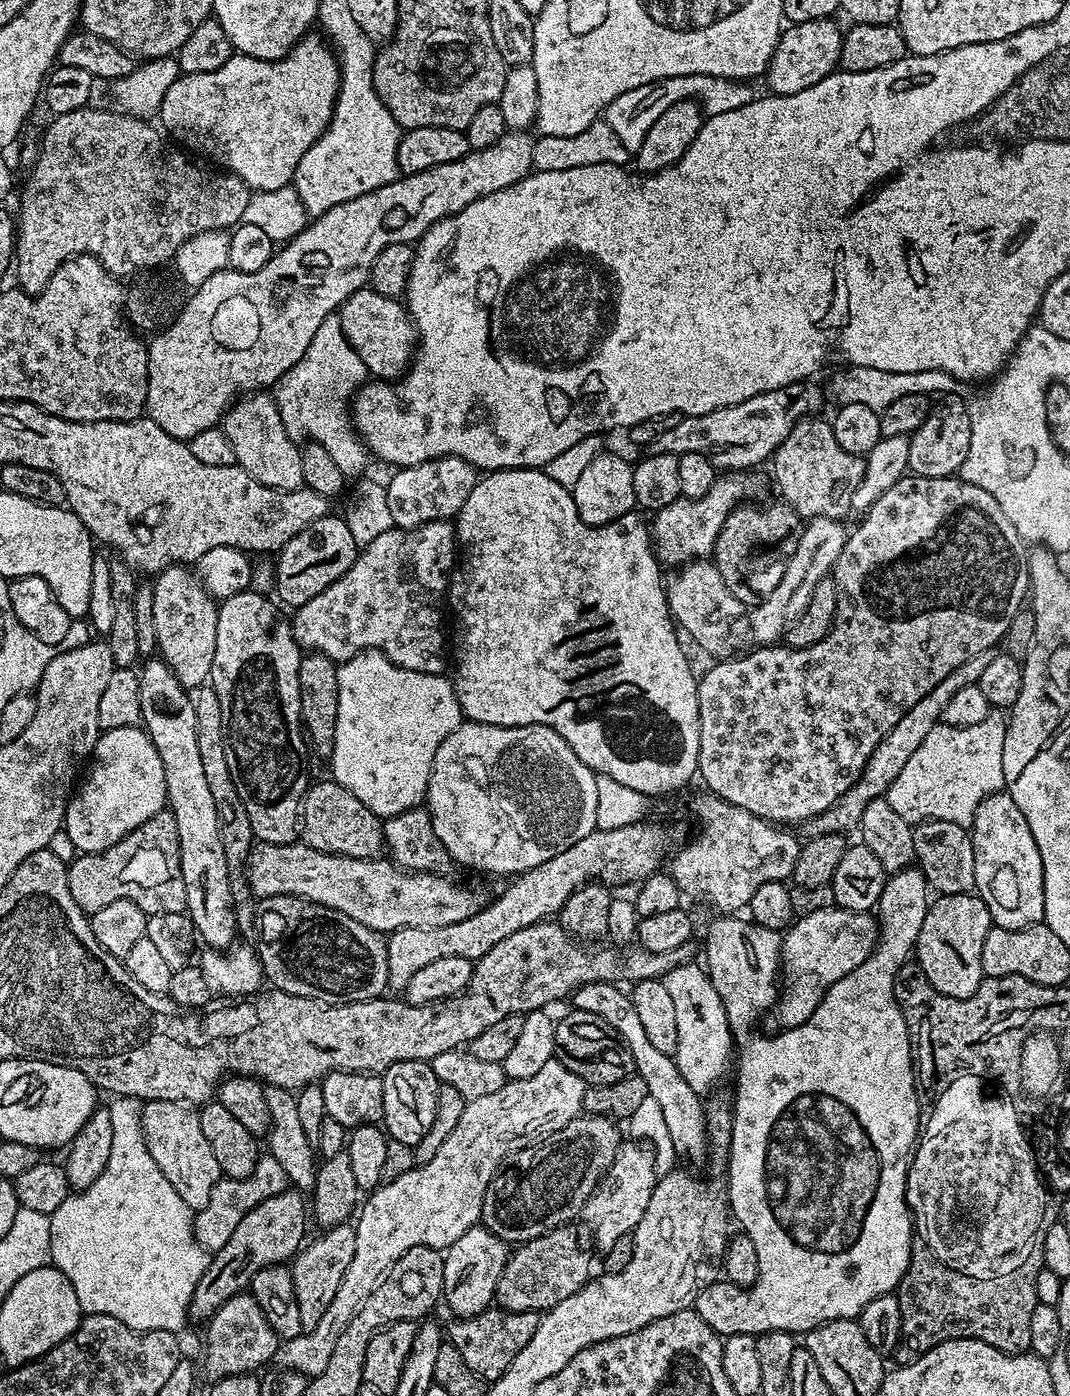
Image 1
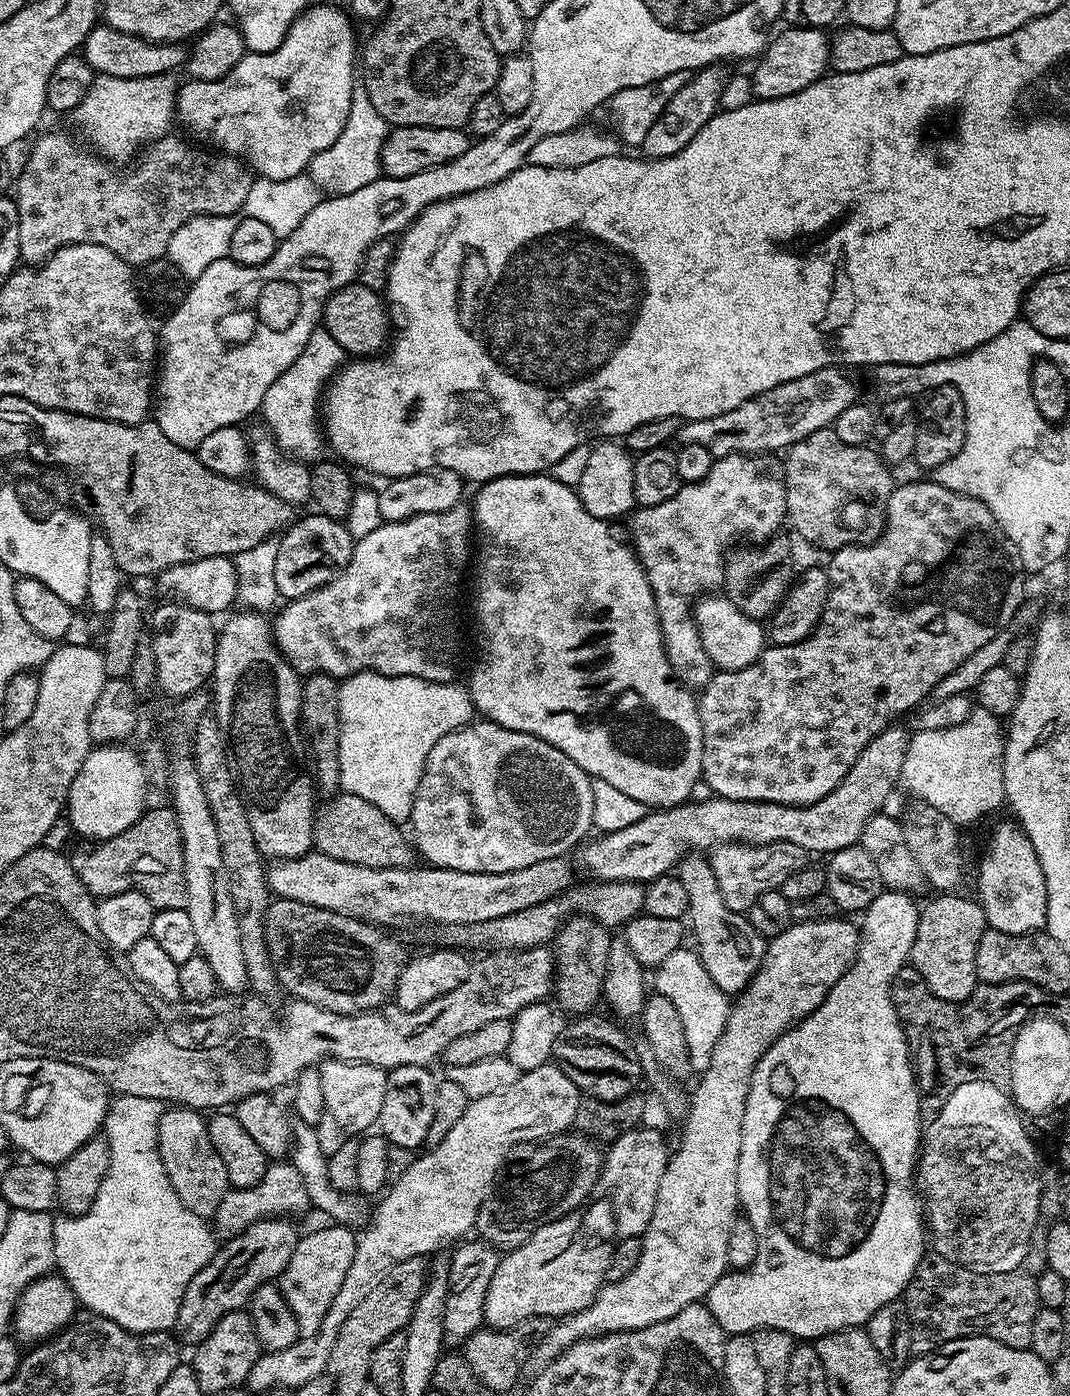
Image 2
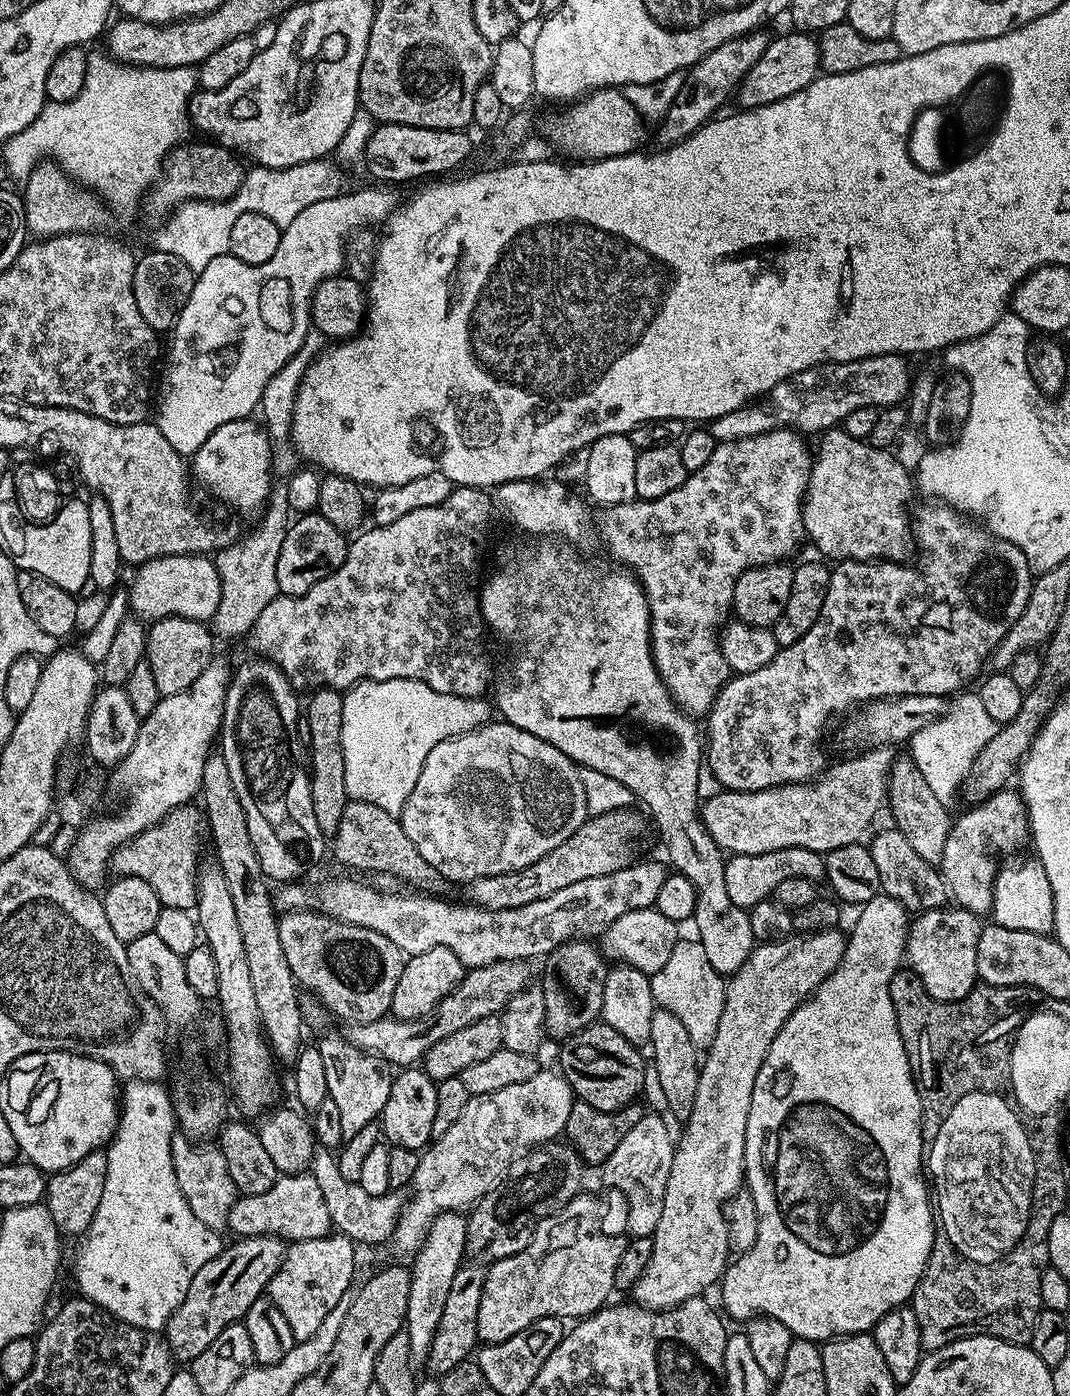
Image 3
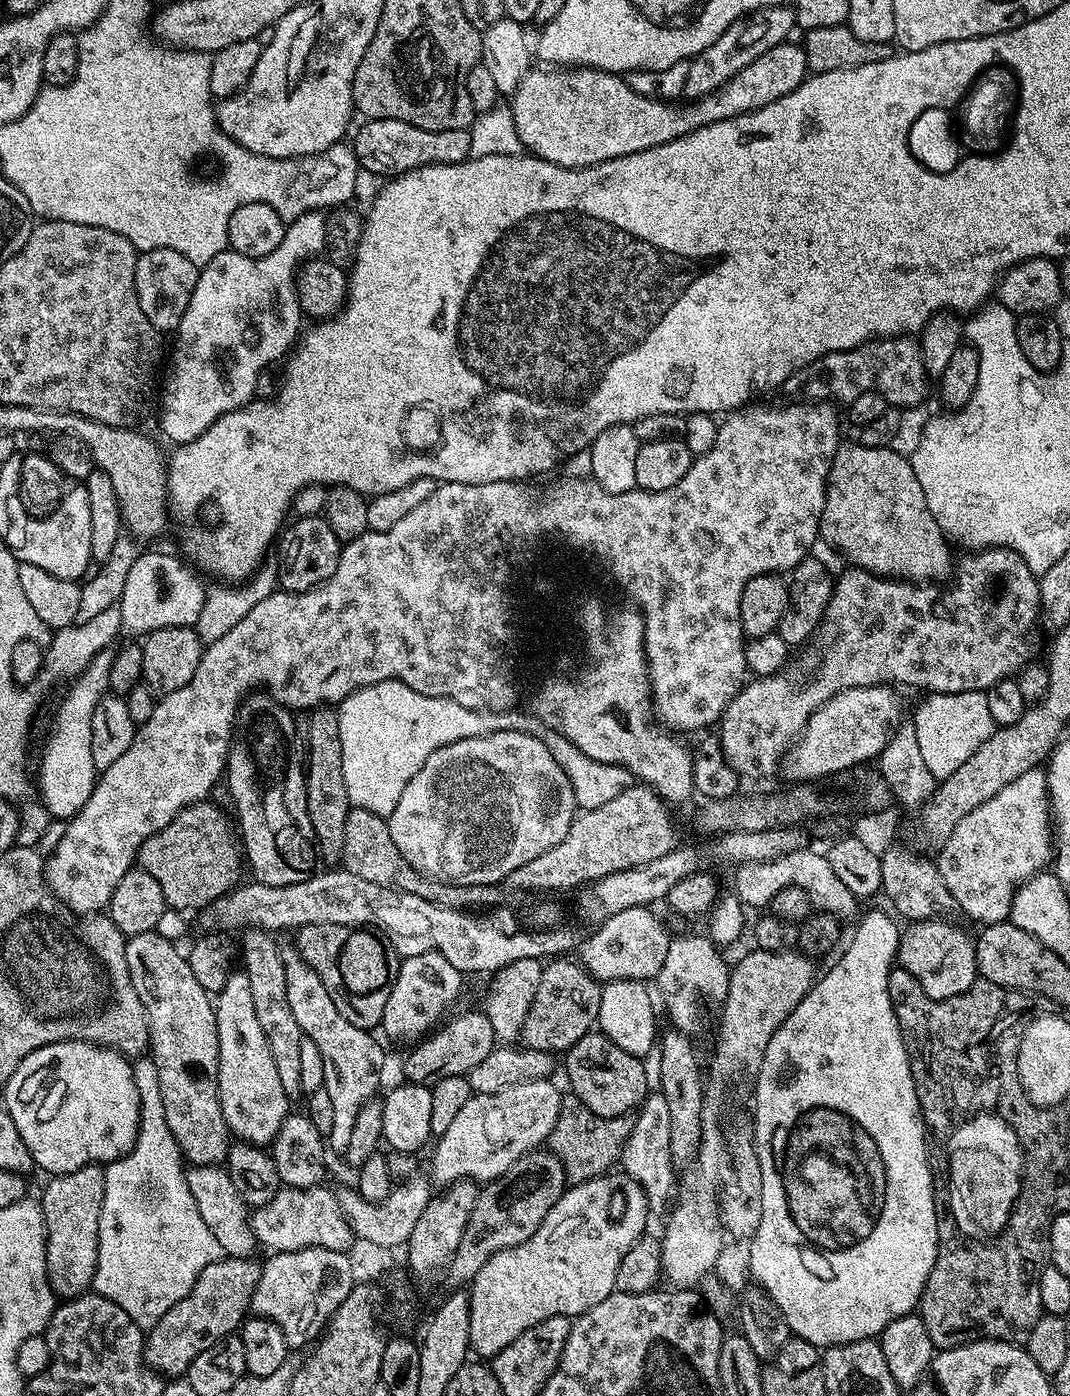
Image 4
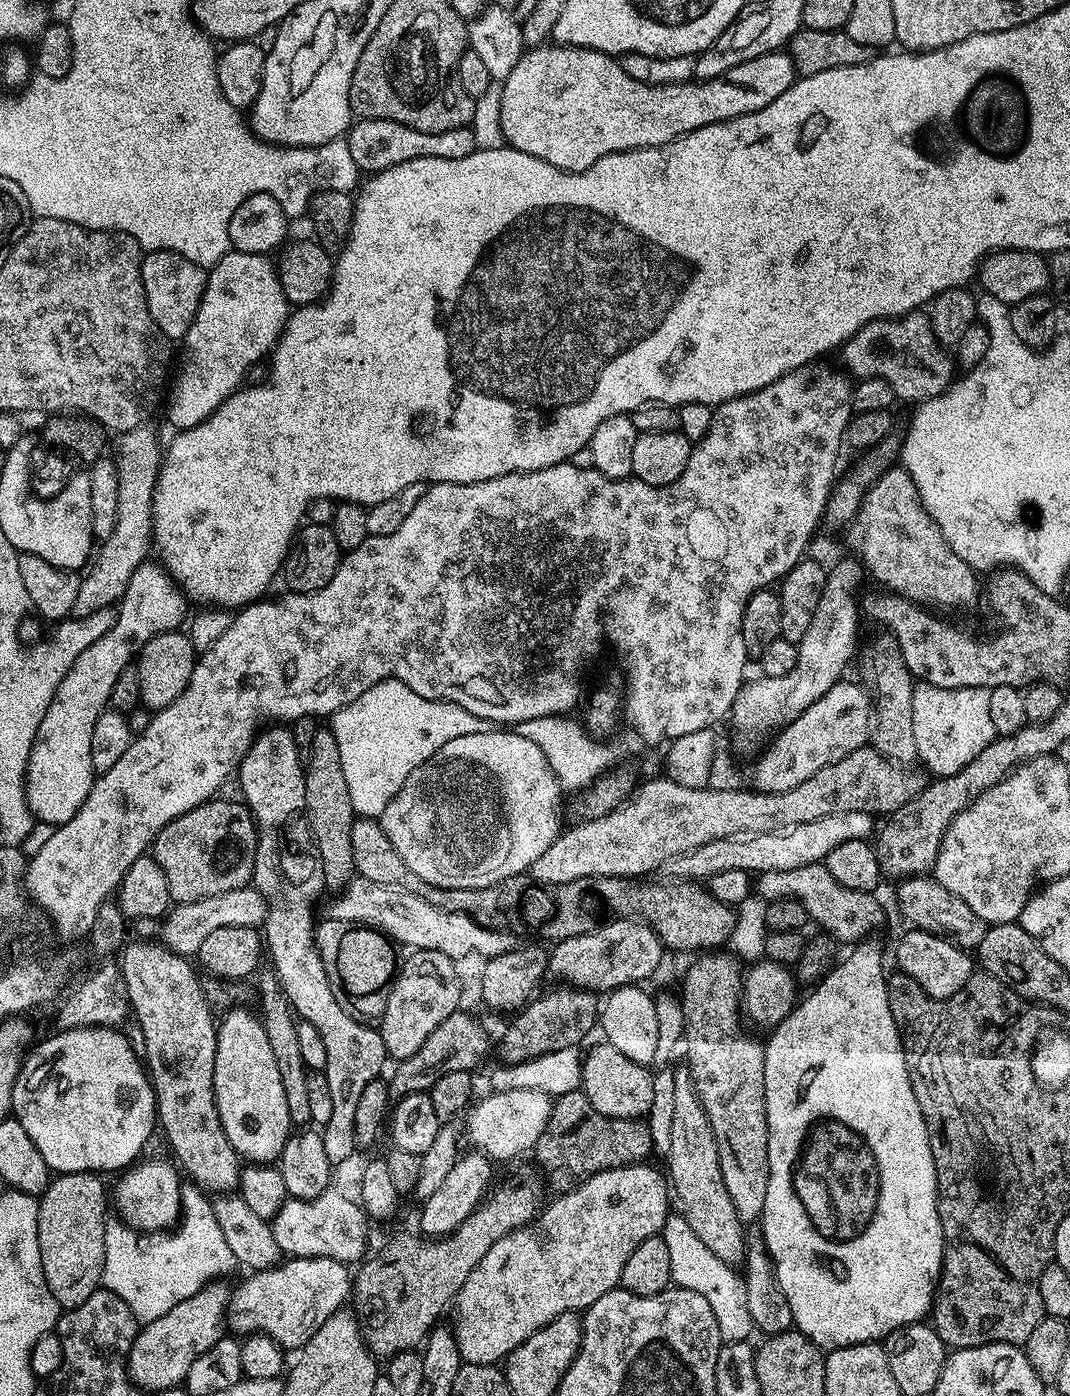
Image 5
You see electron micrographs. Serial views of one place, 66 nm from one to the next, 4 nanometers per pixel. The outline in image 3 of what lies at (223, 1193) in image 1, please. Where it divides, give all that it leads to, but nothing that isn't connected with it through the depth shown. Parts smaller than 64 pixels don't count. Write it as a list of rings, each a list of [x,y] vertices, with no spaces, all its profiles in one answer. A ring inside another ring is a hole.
[[[307,1171],[295,1174],[277,1175],[274,1186],[262,1194],[250,1194],[240,1196],[234,1202],[234,1206],[228,1215],[227,1231],[237,1237],[246,1236],[278,1236],[285,1242],[309,1240],[310,1238],[322,1238],[333,1231],[330,1210],[326,1210],[326,1202],[322,1198],[322,1192],[318,1190],[318,1182]]]

